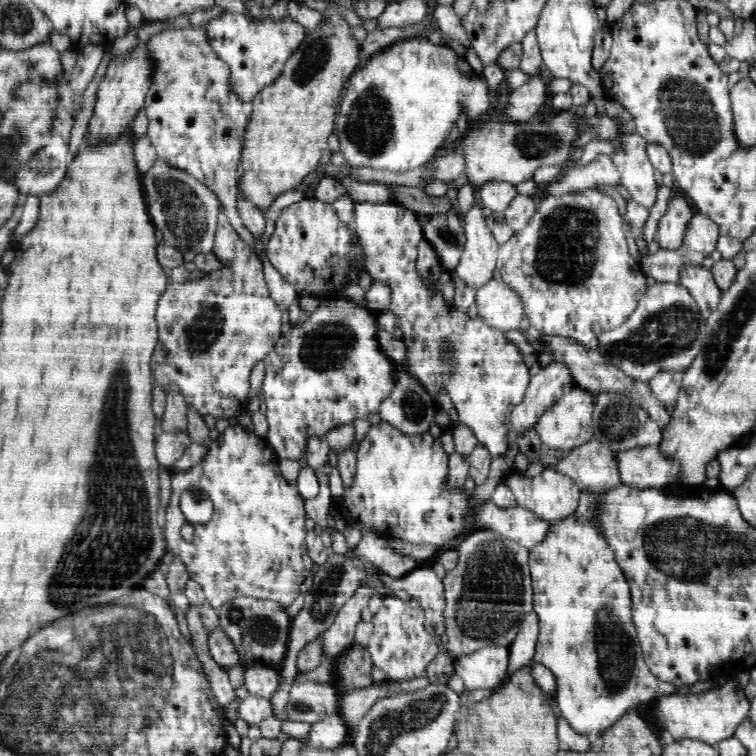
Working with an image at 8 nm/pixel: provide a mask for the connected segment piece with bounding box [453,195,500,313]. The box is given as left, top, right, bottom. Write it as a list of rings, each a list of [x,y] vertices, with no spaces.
[[[477,195],[473,207],[465,215],[460,214],[460,216],[464,225],[464,233],[466,233],[466,242],[464,242],[462,257],[454,269],[456,279],[453,280],[455,282],[453,303],[456,305],[456,308],[466,313],[468,307],[474,304],[475,290],[492,279],[492,272],[497,266],[497,248],[500,244],[491,233],[489,213],[480,203]]]

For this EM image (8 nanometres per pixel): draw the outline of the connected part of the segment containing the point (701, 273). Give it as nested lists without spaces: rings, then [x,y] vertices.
[[[686,263],[681,268],[679,282],[694,297],[704,319],[707,319],[718,308],[722,292],[721,288],[718,288],[711,270],[704,269],[701,264]]]

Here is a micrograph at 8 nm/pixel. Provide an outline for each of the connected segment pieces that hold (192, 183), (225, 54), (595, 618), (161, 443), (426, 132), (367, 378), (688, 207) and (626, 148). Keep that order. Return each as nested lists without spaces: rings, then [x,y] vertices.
[[[158,155],[150,156],[150,168],[146,168],[146,172],[138,172],[138,184],[142,187],[143,202],[146,203],[147,214],[150,215],[154,228],[158,228],[162,232],[162,244],[174,245],[174,249],[180,251],[182,255],[191,250],[196,254],[213,252],[216,232],[215,216],[220,204],[214,191],[183,170],[172,168]]]
[[[227,12],[223,18],[212,18],[206,22],[205,31],[209,33],[210,46],[232,68],[232,87],[241,100],[251,102],[264,85],[279,76],[287,58],[299,48],[301,29],[290,27],[290,23],[289,20],[251,20],[246,12],[242,15]]]
[[[582,490],[579,496],[578,508],[572,512],[571,516],[560,521],[551,522],[547,535],[543,537],[542,541],[535,544],[532,550],[529,550],[529,569],[531,572],[532,591],[534,592],[534,612],[539,620],[537,647],[533,660],[536,663],[546,665],[554,673],[556,698],[561,716],[574,729],[574,733],[586,737],[589,734],[599,734],[604,732],[604,730],[608,730],[623,713],[626,713],[628,709],[638,704],[639,701],[645,700],[648,703],[664,695],[676,694],[676,687],[672,683],[662,682],[650,672],[643,657],[640,641],[633,623],[633,616],[631,615],[632,594],[630,593],[630,586],[624,572],[622,572],[621,565],[617,563],[616,551],[608,543],[605,530],[601,526],[602,510],[604,510],[604,507],[602,507],[601,491]]]
[[[186,429],[176,432],[159,431],[155,438],[158,463],[162,468],[170,468],[185,454],[190,443],[192,436],[189,436]]]
[[[428,38],[400,40],[364,62],[363,67],[345,84],[333,128],[338,136],[339,151],[349,166],[392,172],[414,170],[438,156],[461,113],[466,113],[472,120],[492,113],[490,104],[493,102],[490,99],[504,80],[502,69],[494,63],[483,68],[482,76],[476,72],[468,75],[457,69],[456,64],[456,52],[447,45],[432,44]]]
[[[332,303],[329,305],[319,305],[317,309],[309,316],[305,322],[297,322],[291,329],[279,337],[274,348],[269,352],[268,356],[263,360],[266,369],[266,376],[263,382],[263,396],[266,403],[266,418],[268,421],[267,441],[272,445],[275,454],[280,459],[289,458],[293,461],[299,461],[306,455],[306,444],[308,444],[308,436],[319,436],[326,438],[326,432],[342,426],[342,424],[352,424],[356,418],[370,418],[372,414],[378,414],[380,404],[384,402],[386,396],[390,396],[392,386],[394,386],[394,372],[396,372],[396,364],[382,351],[378,343],[378,325],[377,314],[366,309],[364,306],[356,306],[355,303]]]
[[[674,197],[668,200],[665,214],[660,218],[656,240],[665,250],[676,251],[682,246],[684,234],[695,210],[686,197]]]
[[[635,133],[622,134],[622,146],[612,154],[611,162],[618,170],[620,184],[627,188],[632,200],[647,209],[656,204],[656,192],[659,189],[654,178],[653,164],[648,155],[645,137]]]

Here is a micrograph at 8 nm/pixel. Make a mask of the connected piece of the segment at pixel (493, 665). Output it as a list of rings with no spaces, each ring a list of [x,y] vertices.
[[[484,647],[454,662],[455,674],[462,678],[466,690],[492,690],[503,684],[508,674],[509,648]]]

